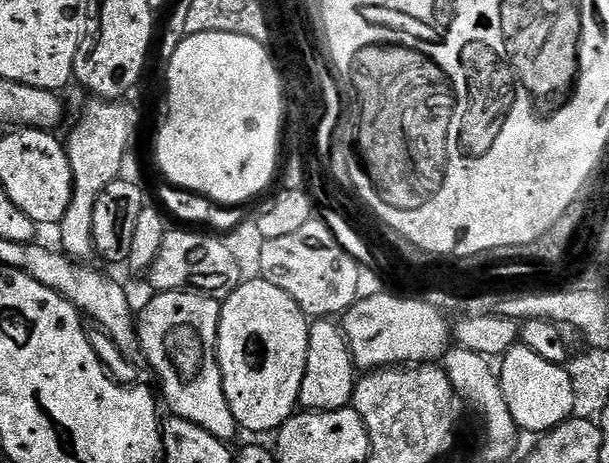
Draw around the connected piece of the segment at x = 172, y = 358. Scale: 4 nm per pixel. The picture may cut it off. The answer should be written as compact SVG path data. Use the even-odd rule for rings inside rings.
M160 292L151 295L142 316L137 317L136 331L141 355L146 356L148 363L154 367L158 380L162 383L161 395L164 404L171 408L173 415L180 420L187 420L203 428L208 434L223 442L230 442L234 432L239 431L236 418L228 406L228 398L224 394L222 371L218 361L218 327L222 317L222 304L215 297L207 296L205 292Z

